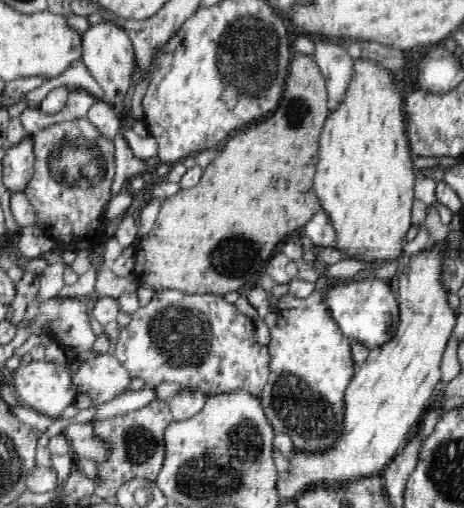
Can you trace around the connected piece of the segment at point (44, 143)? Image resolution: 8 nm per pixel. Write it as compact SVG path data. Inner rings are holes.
M86 117L73 120L73 122L63 121L34 134L34 154L33 178L27 184L27 190L24 194L35 209L36 222L45 229L49 238L55 243L63 245L65 249L78 252L85 247L92 247L93 244L96 246L103 245L103 223L106 221L103 216L103 206L110 200L116 173L114 144L110 142L110 138L103 136ZM79 136L89 138L93 144L101 146L101 152L103 152L101 156L103 156L105 168L107 168L103 180L91 190L67 188L67 186L55 182L49 174L49 148L51 148L51 144L57 144L57 140L61 140L61 138L71 140L71 138L79 138ZM51 138L55 138L55 140L51 142Z

